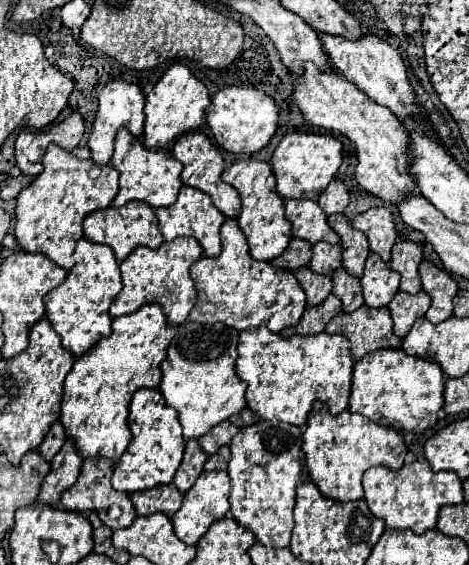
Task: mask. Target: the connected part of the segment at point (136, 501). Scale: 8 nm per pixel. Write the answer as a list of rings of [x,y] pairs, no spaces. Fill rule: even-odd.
[[[165,484],[165,486],[149,488],[145,492],[133,492],[131,500],[137,516],[149,516],[161,512],[171,518],[181,508],[183,494],[177,490],[175,484]]]

